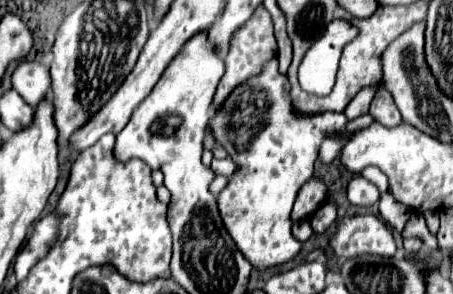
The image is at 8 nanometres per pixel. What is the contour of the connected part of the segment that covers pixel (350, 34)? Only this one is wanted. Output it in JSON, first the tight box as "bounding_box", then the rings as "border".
{"bounding_box":[299,20,357,94],"border":[[[333,20],[325,34],[307,50],[299,64],[299,84],[309,94],[329,94],[335,84],[343,44],[357,36],[357,28]]]}

